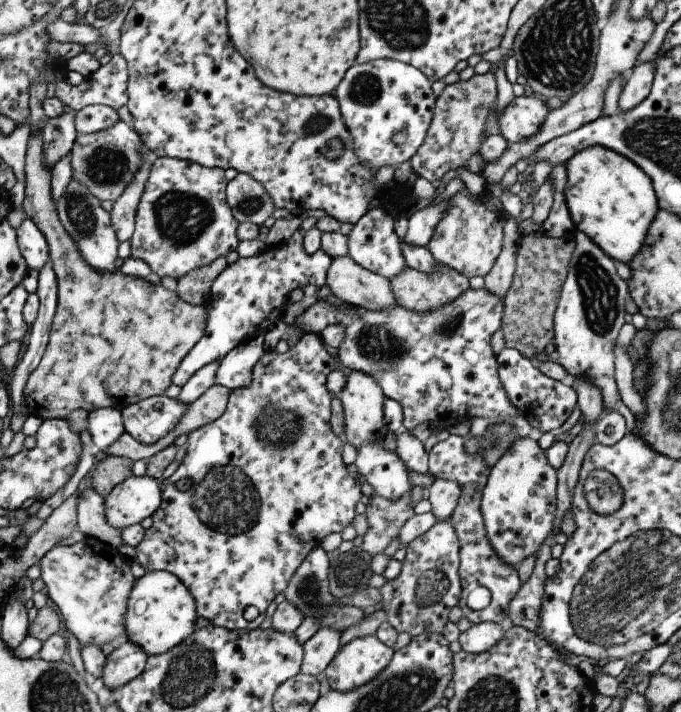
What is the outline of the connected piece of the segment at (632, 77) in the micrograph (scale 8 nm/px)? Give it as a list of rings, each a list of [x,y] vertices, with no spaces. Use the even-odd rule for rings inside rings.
[[[642,62],[631,70],[625,88],[618,98],[620,113],[636,108],[647,99],[654,81],[654,74],[655,68],[652,62]]]

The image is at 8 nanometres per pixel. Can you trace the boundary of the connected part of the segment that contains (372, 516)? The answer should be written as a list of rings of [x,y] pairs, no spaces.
[[[410,491],[398,500],[386,500],[376,495],[370,497],[365,513],[368,530],[360,548],[372,557],[384,552],[398,537],[402,526],[415,516],[414,508]]]

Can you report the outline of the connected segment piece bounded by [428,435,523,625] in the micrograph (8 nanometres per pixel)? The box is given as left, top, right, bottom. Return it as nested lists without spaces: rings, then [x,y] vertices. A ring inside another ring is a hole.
[[[451,435],[446,440],[438,442],[436,446],[432,446],[432,450],[428,452],[429,473],[443,480],[452,480],[452,482],[458,485],[458,504],[456,504],[449,522],[452,524],[460,544],[459,576],[461,596],[459,606],[462,609],[463,616],[473,625],[485,621],[501,624],[502,620],[506,618],[506,614],[508,614],[510,600],[516,596],[523,583],[520,582],[517,569],[512,568],[506,562],[502,562],[500,556],[490,546],[490,540],[488,540],[486,530],[484,530],[484,518],[480,514],[480,502],[482,490],[486,487],[491,468],[486,464],[484,456],[480,456],[478,453],[468,454],[468,450],[464,450],[464,444],[462,437]],[[478,586],[488,588],[492,596],[490,606],[486,606],[482,611],[470,610],[466,606],[466,596]]]

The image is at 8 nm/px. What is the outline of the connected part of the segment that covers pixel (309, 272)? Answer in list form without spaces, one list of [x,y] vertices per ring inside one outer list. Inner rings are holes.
[[[299,229],[281,246],[266,248],[256,256],[238,258],[212,282],[204,305],[208,310],[204,336],[180,362],[172,378],[173,384],[184,386],[200,368],[216,360],[221,361],[242,342],[269,332],[281,321],[289,294],[296,288],[303,289],[308,284],[320,288],[327,285],[327,273],[333,259],[321,249],[307,254],[302,245],[305,234],[306,231]]]

